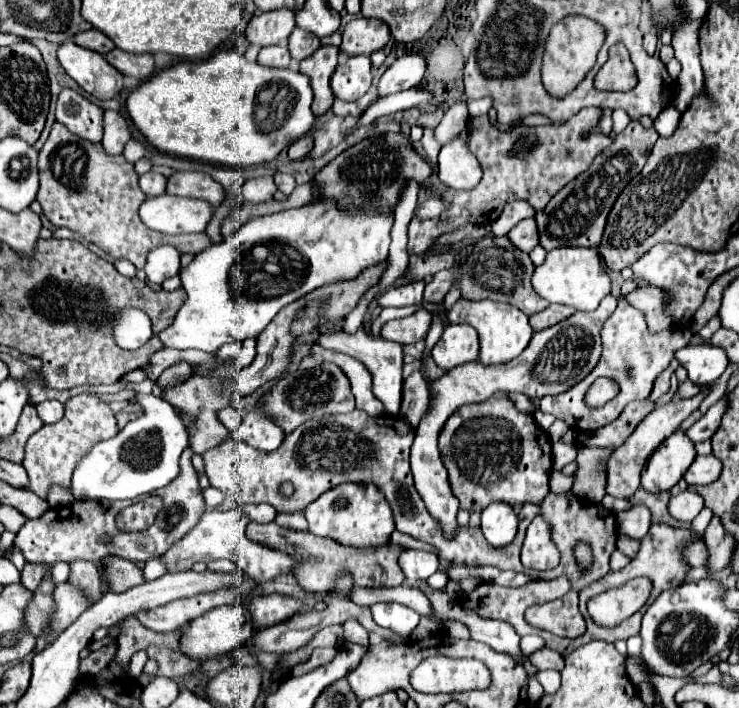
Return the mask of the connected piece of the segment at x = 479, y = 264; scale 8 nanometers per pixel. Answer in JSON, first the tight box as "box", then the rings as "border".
{"box":[423,235,549,315],"border":[[[487,235],[487,237],[483,237],[481,241],[475,243],[471,255],[467,255],[461,265],[455,265],[453,269],[445,269],[445,271],[439,271],[439,273],[433,275],[433,279],[425,287],[423,303],[427,307],[439,307],[443,297],[453,287],[459,287],[463,299],[471,299],[471,301],[479,301],[479,299],[503,301],[503,303],[509,303],[509,305],[517,307],[525,315],[533,315],[533,313],[543,311],[549,305],[531,287],[533,269],[535,269],[535,265],[531,263],[529,255],[519,251],[517,247],[513,247],[513,243],[507,237]]]}

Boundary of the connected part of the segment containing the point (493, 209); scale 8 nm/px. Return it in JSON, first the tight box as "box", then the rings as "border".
{"box":[407,107,613,255],"border":[[[585,107],[583,111],[567,119],[567,155],[565,155],[559,125],[517,127],[513,133],[503,133],[489,123],[487,115],[469,119],[471,123],[469,149],[473,155],[477,155],[483,167],[483,177],[479,185],[471,191],[451,191],[451,189],[435,191],[445,201],[451,203],[451,209],[437,219],[429,221],[421,221],[415,217],[411,219],[407,245],[409,255],[423,255],[439,235],[453,231],[459,225],[493,223],[501,215],[503,207],[515,199],[529,201],[537,211],[541,211],[559,189],[563,189],[569,181],[587,171],[593,159],[613,143],[609,135],[599,135],[593,131],[597,121],[599,121],[597,107]]]}

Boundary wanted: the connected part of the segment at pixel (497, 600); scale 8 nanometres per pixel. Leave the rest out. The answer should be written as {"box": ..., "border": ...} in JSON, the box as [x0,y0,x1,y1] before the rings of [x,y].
{"box":[477,576,570,635],"border":[[[565,576],[558,577],[553,580],[545,581],[533,581],[533,583],[527,583],[523,587],[489,587],[487,595],[481,597],[481,605],[477,609],[479,615],[483,617],[493,617],[493,619],[499,619],[499,621],[507,621],[509,625],[513,625],[513,629],[517,631],[517,635],[543,635],[541,629],[535,629],[531,627],[525,619],[523,619],[523,613],[529,605],[535,605],[535,603],[545,603],[547,598],[551,600],[561,598],[561,590],[570,589],[569,581]]]}

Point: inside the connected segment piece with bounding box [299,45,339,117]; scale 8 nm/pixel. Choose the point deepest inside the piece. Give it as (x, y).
(319, 67)

